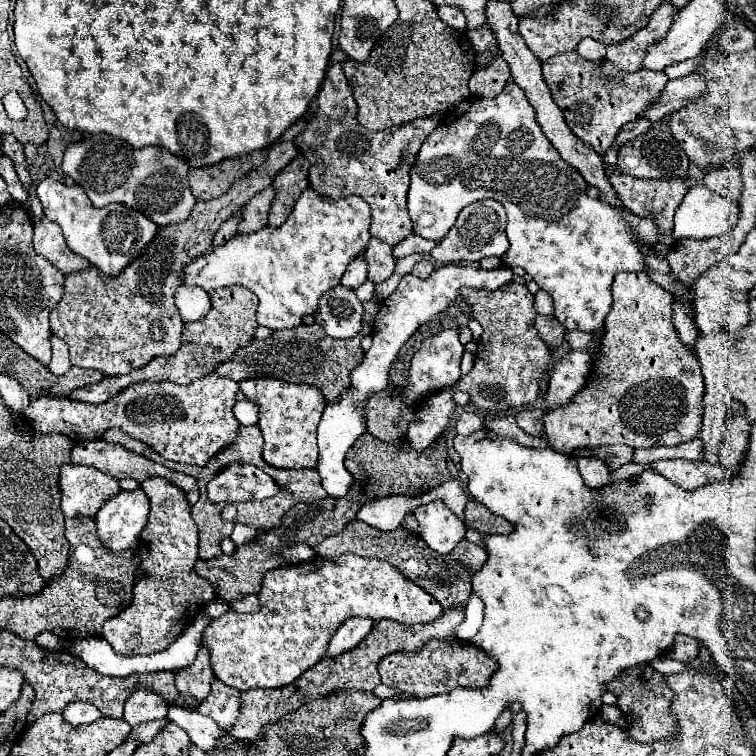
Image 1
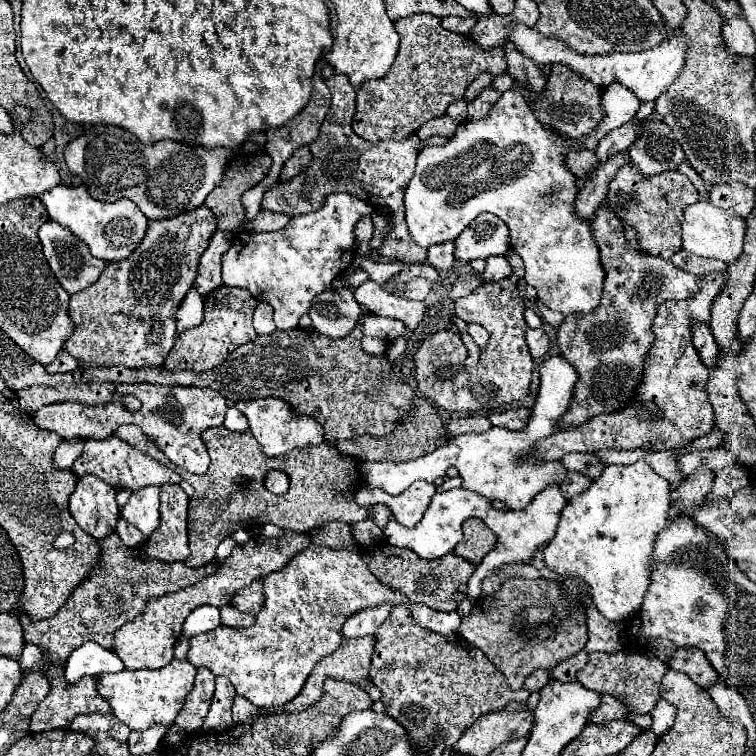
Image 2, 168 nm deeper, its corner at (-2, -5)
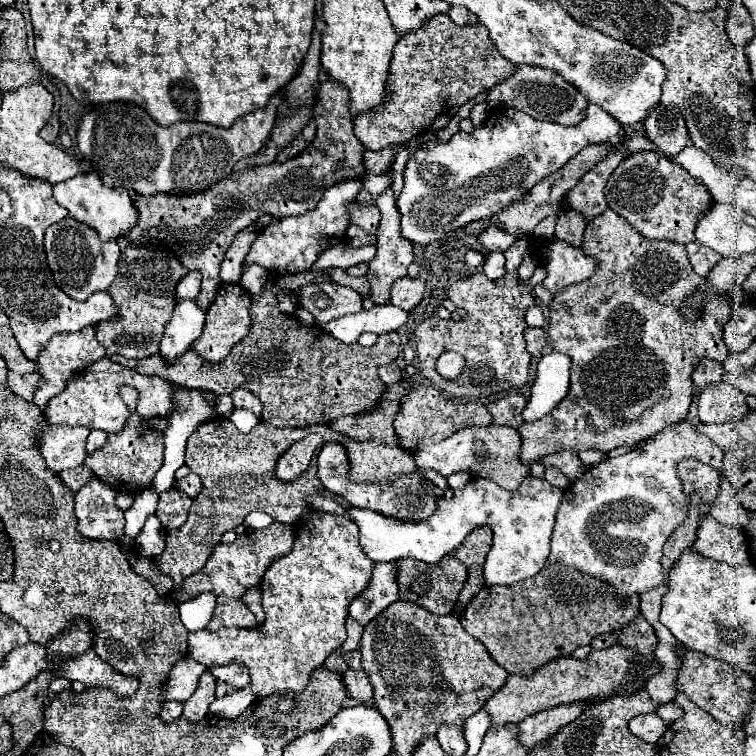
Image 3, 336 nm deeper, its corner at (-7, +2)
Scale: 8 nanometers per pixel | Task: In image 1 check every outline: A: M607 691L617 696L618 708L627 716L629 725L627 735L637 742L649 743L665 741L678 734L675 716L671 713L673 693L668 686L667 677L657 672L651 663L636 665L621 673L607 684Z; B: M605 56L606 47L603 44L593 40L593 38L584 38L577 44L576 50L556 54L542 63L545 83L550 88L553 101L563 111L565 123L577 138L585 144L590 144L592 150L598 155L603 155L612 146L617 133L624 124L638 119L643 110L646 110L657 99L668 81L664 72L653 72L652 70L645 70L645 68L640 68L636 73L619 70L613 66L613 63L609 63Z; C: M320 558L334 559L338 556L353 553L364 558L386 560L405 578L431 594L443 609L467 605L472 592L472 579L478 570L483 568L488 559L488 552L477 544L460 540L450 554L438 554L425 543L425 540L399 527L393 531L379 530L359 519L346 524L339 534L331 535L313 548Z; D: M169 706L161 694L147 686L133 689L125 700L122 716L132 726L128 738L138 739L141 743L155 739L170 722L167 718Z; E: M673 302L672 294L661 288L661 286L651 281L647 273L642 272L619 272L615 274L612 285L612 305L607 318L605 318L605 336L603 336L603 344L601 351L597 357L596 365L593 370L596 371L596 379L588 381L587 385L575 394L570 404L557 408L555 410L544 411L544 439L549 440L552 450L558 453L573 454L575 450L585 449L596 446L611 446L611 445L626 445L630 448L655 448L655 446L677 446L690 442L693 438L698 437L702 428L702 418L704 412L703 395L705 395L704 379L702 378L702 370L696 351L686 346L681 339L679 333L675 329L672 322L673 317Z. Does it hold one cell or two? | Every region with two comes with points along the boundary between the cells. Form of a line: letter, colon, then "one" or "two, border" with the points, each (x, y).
A: one
B: two, border (575, 51), (587, 59), (604, 59)
C: one
D: two, border (166, 717), (144, 721), (132, 728)
E: one

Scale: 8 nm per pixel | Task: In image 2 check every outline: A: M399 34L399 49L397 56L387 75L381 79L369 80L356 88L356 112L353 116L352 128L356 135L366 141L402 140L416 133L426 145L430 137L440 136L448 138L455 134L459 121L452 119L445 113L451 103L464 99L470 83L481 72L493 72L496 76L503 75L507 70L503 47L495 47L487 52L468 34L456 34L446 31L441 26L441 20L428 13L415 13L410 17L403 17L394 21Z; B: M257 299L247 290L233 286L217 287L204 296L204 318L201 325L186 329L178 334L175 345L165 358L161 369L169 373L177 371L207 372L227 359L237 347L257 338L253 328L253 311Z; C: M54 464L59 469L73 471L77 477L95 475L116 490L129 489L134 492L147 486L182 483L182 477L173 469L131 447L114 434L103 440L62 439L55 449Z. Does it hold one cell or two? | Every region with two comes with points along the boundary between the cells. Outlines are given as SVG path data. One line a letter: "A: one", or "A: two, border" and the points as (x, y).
A: two, border (446, 114), (430, 118), (416, 132)
B: one
C: two, border (84, 440), (81, 453), (72, 463), (70, 469)

